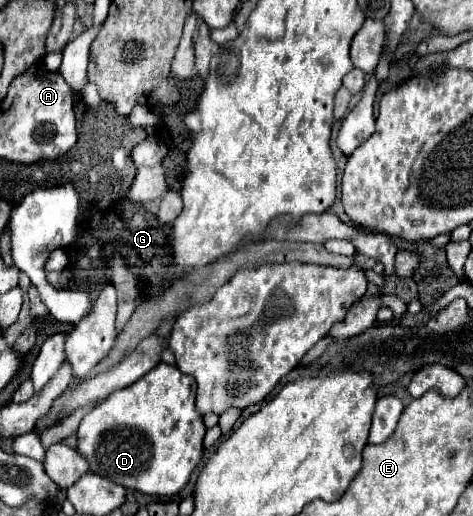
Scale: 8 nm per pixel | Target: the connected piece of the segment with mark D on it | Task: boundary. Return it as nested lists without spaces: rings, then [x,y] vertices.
[[[159,363],[133,385],[117,389],[97,403],[83,417],[77,431],[77,451],[89,461],[89,471],[125,489],[135,489],[147,495],[175,495],[181,491],[203,455],[205,425],[195,409],[195,389],[197,385],[193,377],[181,373],[175,365]]]

